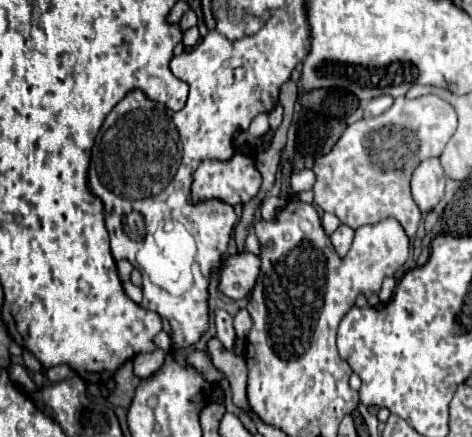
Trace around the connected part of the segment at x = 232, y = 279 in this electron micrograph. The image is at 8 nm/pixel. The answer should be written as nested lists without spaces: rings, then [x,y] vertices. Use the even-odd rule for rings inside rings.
[[[253,253],[231,255],[225,259],[225,267],[219,273],[219,289],[231,299],[243,299],[255,287],[259,277],[259,257]]]

